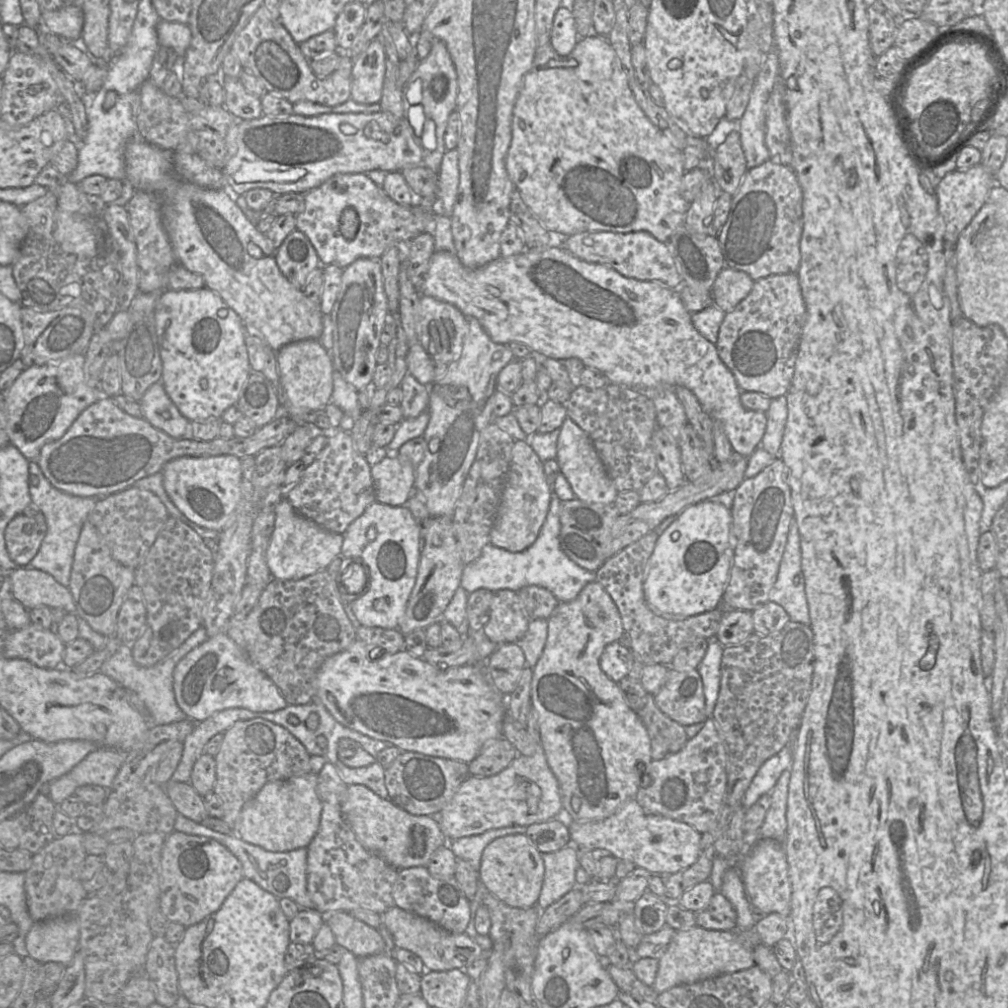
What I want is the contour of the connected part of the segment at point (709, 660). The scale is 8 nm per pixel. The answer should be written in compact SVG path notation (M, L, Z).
M708 638L706 653L697 670L702 678L707 718L711 717L718 699L721 682L723 646L716 638Z

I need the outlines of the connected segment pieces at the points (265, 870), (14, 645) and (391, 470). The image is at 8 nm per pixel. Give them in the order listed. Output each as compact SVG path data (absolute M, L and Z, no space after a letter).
M182 814L177 815L174 831L189 835L212 838L228 848L240 861L243 875L278 899L294 900L301 909L314 909L307 890L307 848L298 848L288 852L271 852L259 846L243 841L237 834L222 834L197 823Z
M30 623L24 628L8 631L3 640L6 658L24 659L44 669L63 668L66 644L54 630Z
M385 457L371 466L376 501L391 506L405 506L415 490L415 468L399 457Z

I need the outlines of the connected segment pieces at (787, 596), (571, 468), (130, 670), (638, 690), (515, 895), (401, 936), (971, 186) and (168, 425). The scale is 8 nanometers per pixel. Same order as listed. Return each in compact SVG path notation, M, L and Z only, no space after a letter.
M795 519L790 523L787 542L775 584L769 594L769 600L781 605L788 613L790 621L810 626L802 571L800 537Z
M568 417L560 428L556 460L576 499L596 505L613 505L618 495L615 484L608 476L589 435Z
M200 626L177 649L151 667L138 666L132 655L132 646L122 644L118 650L101 666L99 672L110 677L125 689L135 692L151 714L150 725L164 725L179 722L187 718L179 707L174 693L173 674L178 662L192 649L208 639L206 630Z
M627 675L618 684L648 731L652 759L661 760L679 752L688 741L685 728L657 707L654 696L643 688L640 680Z
M525 834L499 837L484 849L480 879L493 895L511 907L537 906L543 886L545 865L542 853Z
M397 906L381 914L381 921L382 925L392 935L395 947L409 950L419 956L424 963L426 971L465 970L474 960L489 952L484 951L465 933L454 934L448 932L432 921Z
M980 163L968 169L956 169L941 179L936 187L936 195L938 210L945 223L945 242L957 242L961 232L986 202L987 196L995 184L995 175L990 174Z
M161 382L151 385L140 401L143 418L175 439L190 437L192 421L186 419L169 398Z

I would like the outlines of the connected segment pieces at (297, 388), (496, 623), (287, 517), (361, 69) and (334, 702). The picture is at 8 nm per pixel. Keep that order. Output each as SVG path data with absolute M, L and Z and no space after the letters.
M304 339L288 343L281 347L278 351L275 351L277 356L277 365L279 376L282 384L283 391L285 393L285 411L287 414L288 407L296 409L312 409L317 410L326 406L331 401L333 392L333 365L330 357L328 356L326 349L321 345L319 340Z
M501 589L494 593L490 619L483 634L497 644L518 643L528 630L530 619L517 592Z
M286 497L275 507L275 524L267 549L267 565L272 579L297 580L327 569L334 558L341 555L344 537L342 534L330 532L314 521L300 515Z
M379 38L353 59L350 99L359 104L376 104L382 97L385 76L384 46Z
M356 639L346 650L328 657L318 670L317 697L315 700L320 701L339 723L371 738L390 742L403 752L419 752L429 756L459 760L465 763L472 762L489 740L495 740L503 736L502 728L506 714L506 697L493 687L489 678L479 665L440 667L430 664L423 658L417 658L406 650L395 654L385 653L380 658L372 660L369 657L369 653L375 647L378 646L367 644L360 639Z

